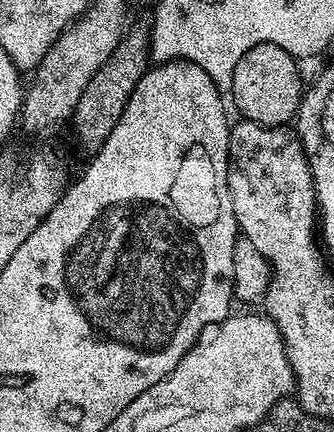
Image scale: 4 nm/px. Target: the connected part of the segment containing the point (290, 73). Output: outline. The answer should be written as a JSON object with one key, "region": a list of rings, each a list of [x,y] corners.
{"region":[[[259,43],[239,59],[233,76],[231,96],[237,104],[240,116],[246,121],[260,125],[285,127],[296,118],[301,105],[303,84],[301,73],[297,70],[298,58],[291,56],[283,47],[275,43]]]}

